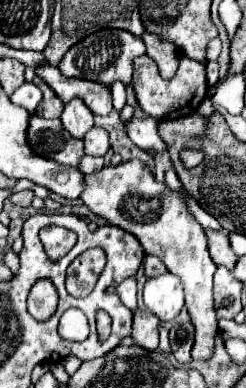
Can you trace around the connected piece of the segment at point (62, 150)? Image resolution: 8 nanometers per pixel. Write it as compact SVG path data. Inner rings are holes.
M35 113L27 127L27 143L39 157L61 165L75 167L83 155L83 141L71 137L59 119L43 119Z

